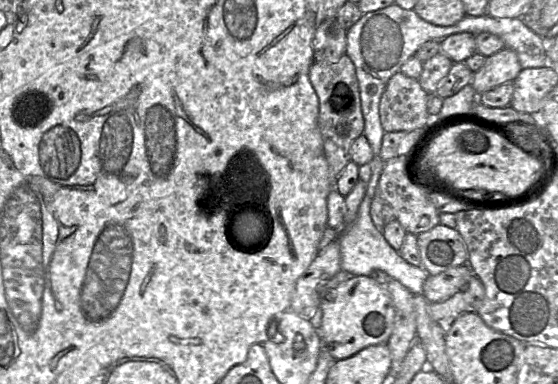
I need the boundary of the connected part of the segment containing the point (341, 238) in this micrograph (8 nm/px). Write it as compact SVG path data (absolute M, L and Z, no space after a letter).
M375 156L370 162L372 175L367 183L366 193L358 209L355 220L340 230L337 239L340 245L341 271L351 273L353 276L370 276L375 270L387 273L392 279L399 281L413 294L422 294L423 285L428 273L423 267L413 266L407 263L399 253L394 250L386 241L382 232L377 230L370 216L370 205L377 196L378 185L381 173L384 168L384 161Z

